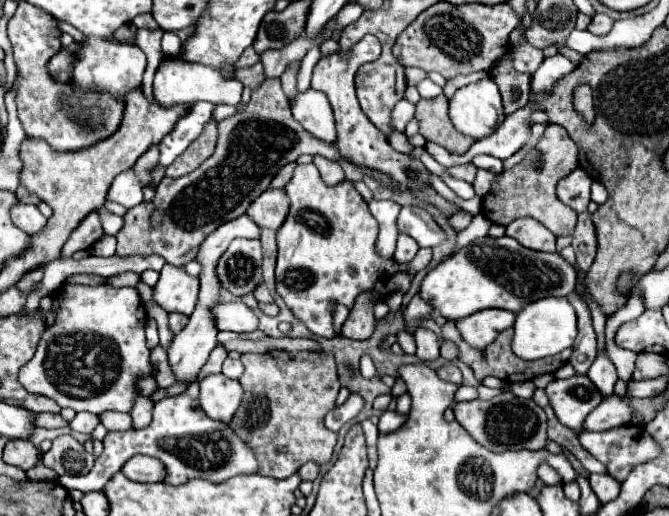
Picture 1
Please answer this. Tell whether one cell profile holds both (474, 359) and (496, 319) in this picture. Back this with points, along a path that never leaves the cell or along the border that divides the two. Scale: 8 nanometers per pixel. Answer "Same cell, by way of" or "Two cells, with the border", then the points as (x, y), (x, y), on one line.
Two cells, with the border (454, 321), (458, 333), (461, 333), (461, 338), (467, 344), (473, 346), (473, 348), (478, 348), (482, 351), (503, 330), (512, 327)

